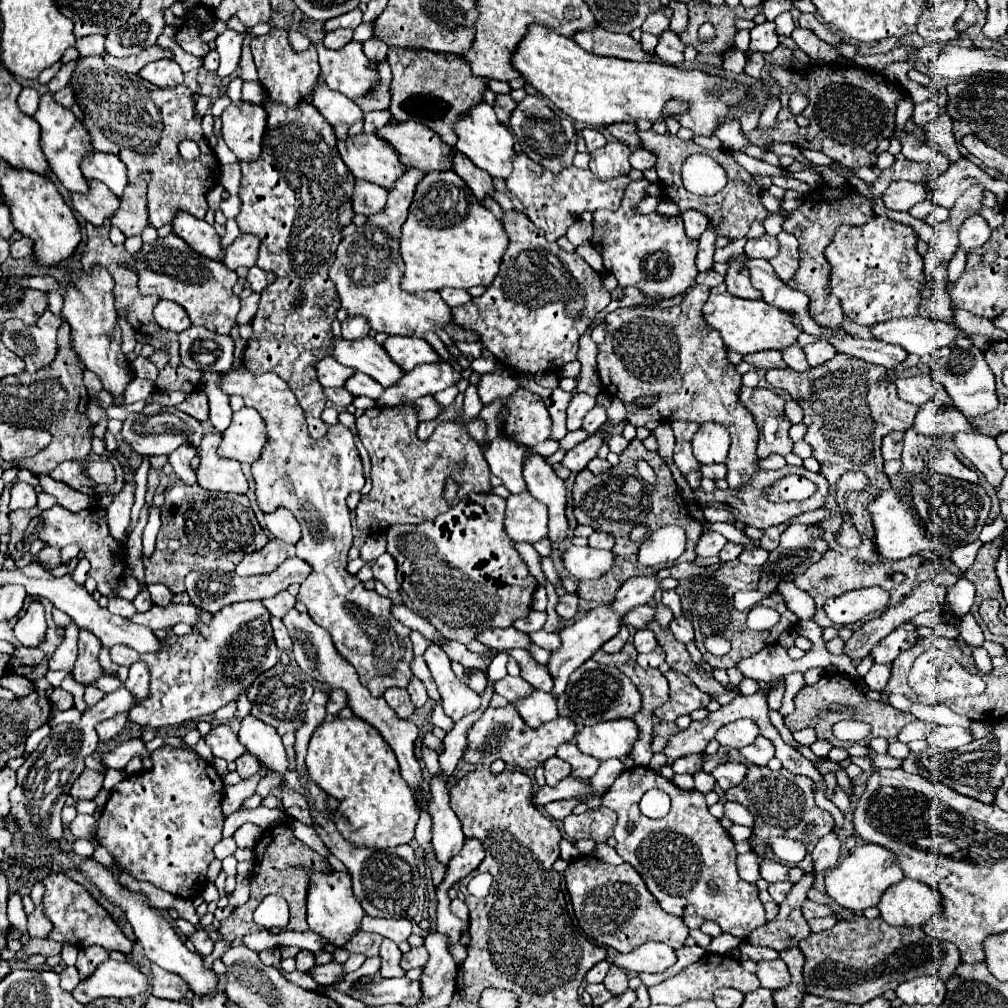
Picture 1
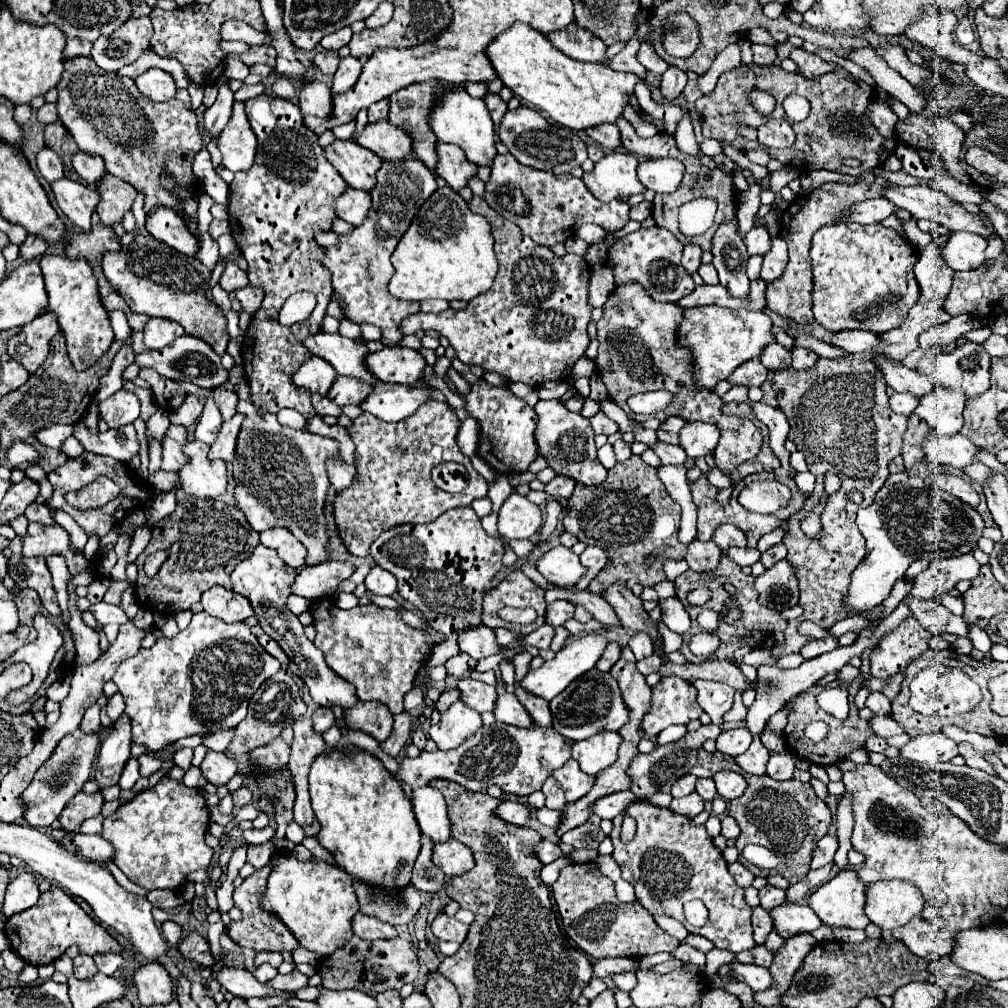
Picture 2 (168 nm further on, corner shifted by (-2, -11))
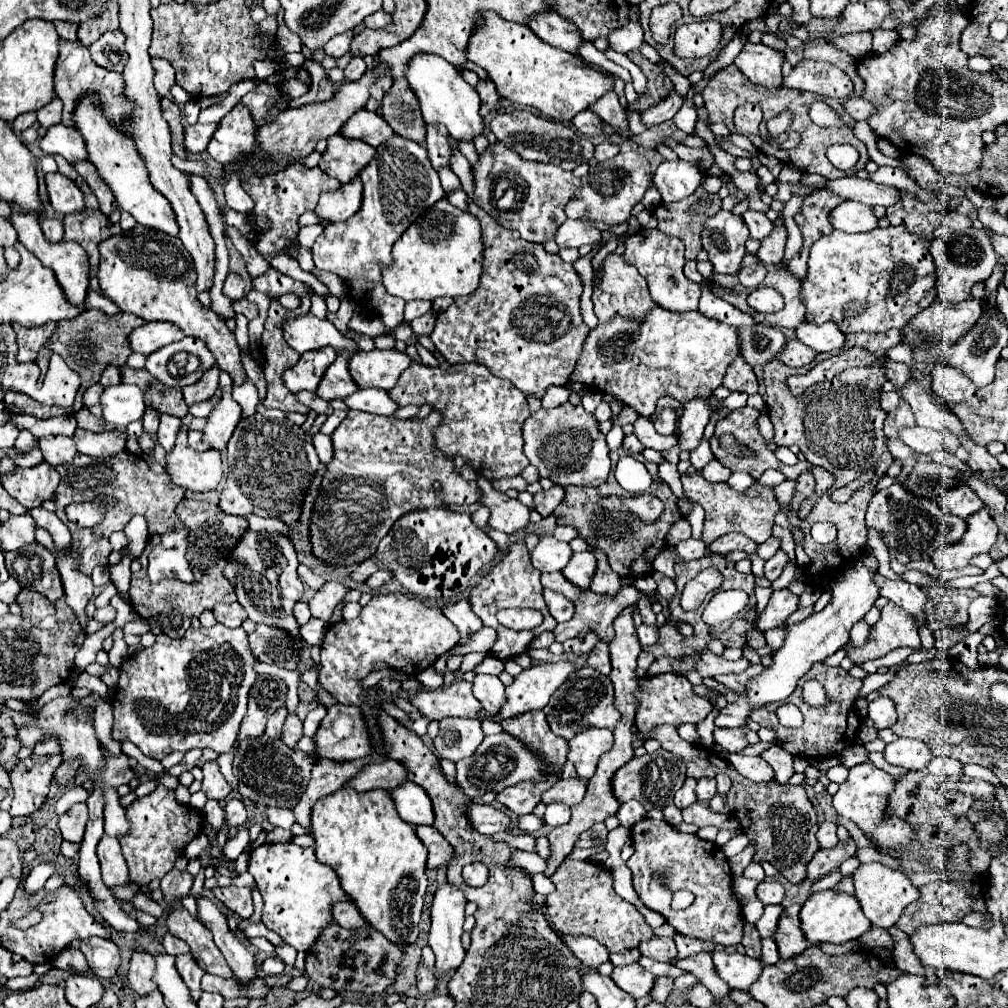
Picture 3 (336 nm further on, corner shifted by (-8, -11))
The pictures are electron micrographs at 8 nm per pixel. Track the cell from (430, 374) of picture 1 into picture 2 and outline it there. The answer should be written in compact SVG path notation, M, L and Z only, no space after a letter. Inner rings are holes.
M389 385L373 387L373 393L361 403L361 409L387 423L397 423L411 417L423 403L431 399L431 387Z

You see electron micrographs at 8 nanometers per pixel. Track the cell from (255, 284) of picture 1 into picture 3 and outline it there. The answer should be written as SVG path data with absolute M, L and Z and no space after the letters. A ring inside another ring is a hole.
M239 299L239 301L235 301L235 303L233 303L233 309L235 309L235 313L245 315L249 321L257 317L257 305L251 303L251 301L247 301L247 299Z

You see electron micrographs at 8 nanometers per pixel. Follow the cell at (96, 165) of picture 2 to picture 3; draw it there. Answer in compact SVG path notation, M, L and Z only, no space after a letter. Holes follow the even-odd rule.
M57 123L47 129L47 135L41 139L39 147L47 155L61 155L69 163L75 161L85 161L87 159L87 149L83 149L83 137L73 127L67 127L63 123Z

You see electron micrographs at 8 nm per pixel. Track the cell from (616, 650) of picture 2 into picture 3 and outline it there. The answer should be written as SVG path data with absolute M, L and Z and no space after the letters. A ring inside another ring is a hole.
M599 641L593 651L589 653L587 657L587 665L597 669L601 675L609 675L611 673L611 663L609 663L609 649L607 649L607 643Z

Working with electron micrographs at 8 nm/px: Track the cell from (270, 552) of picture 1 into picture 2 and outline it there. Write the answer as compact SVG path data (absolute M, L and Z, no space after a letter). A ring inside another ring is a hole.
M257 545L253 555L249 559L241 561L233 569L233 591L249 597L249 601L255 609L255 617L259 619L259 625L265 629L265 633L269 633L281 645L281 649L289 657L289 669L293 671L293 675L297 675L305 681L313 701L321 707L339 705L341 709L351 709L359 701L355 685L351 685L349 681L345 681L343 677L333 673L333 669L329 669L321 649L317 649L315 643L305 637L299 617L287 609L285 601L289 595L289 585L293 583L295 575L297 575L297 569L285 565L277 557L277 553L273 553L273 549L269 549L265 545Z

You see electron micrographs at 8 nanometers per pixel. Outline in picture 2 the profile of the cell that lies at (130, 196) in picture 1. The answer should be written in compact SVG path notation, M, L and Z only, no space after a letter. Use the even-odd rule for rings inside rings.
M105 175L105 181L97 185L101 195L101 205L97 207L97 215L109 227L115 223L123 223L127 211L131 211L133 201L137 199L137 189L113 175Z

